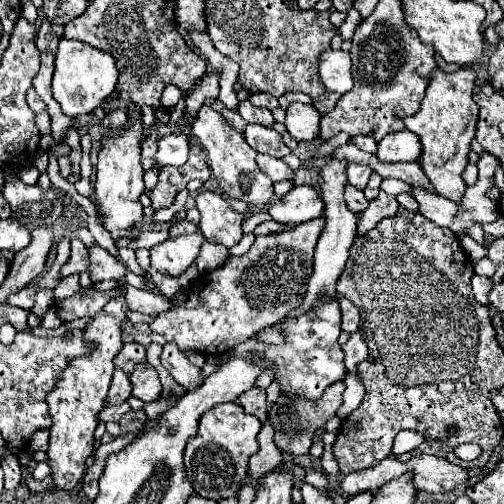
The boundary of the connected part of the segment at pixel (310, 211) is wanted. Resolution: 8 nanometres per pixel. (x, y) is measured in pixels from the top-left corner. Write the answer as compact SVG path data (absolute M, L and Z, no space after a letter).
M294 186L286 196L268 206L268 214L272 216L272 220L284 226L308 222L322 216L322 212L324 202L312 186Z

